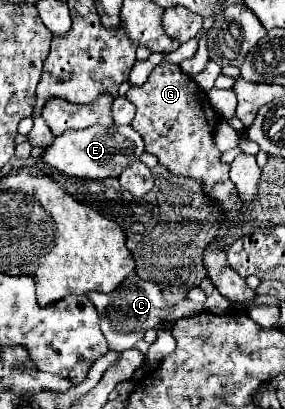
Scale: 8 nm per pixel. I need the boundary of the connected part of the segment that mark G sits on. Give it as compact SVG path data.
M161 62L153 68L143 86L133 86L127 92L127 100L137 106L137 114L131 126L143 136L145 152L159 158L159 164L177 176L197 178L203 184L203 194L215 202L223 216L225 226L239 226L237 216L243 212L237 200L237 190L229 180L229 164L221 162L221 152L215 146L213 134L219 124L219 114L209 104L207 94L181 72L177 64Z

